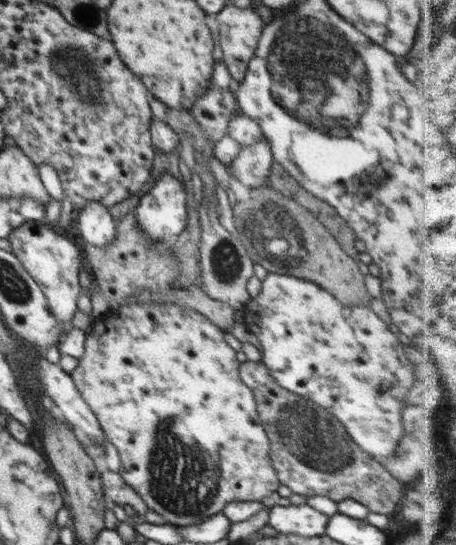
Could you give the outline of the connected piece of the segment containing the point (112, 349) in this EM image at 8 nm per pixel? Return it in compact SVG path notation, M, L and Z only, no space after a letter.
M130 303L129 305L112 306L106 315L94 316L86 329L84 354L79 365L70 372L82 399L92 409L99 420L108 442L114 444L120 456L119 474L124 482L131 486L147 504L150 510L160 514L165 522L171 525L190 526L200 524L221 510L232 501L260 501L266 496L276 494L281 485L271 463L271 442L267 437L265 426L259 416L253 392L239 375L242 356L239 355L224 339L224 330L212 324L208 318L197 310L190 310L174 303Z

